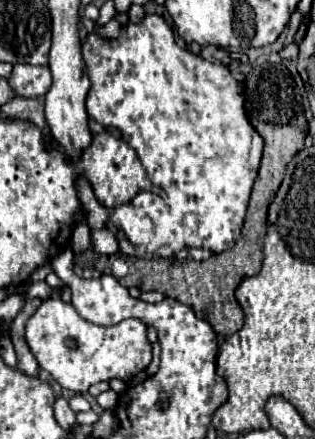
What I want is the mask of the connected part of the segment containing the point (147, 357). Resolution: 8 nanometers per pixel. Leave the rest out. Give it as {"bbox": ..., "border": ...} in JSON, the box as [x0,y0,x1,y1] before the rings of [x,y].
{"bbox":[25,300,151,394],"border":[[[43,300],[37,312],[25,326],[27,344],[37,358],[41,370],[51,374],[63,388],[83,394],[91,384],[121,378],[127,382],[151,362],[151,344],[147,340],[147,326],[129,318],[115,326],[97,326],[83,320],[71,304],[63,300]]]}

